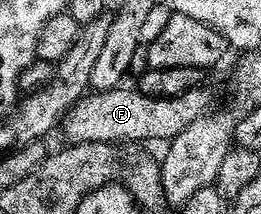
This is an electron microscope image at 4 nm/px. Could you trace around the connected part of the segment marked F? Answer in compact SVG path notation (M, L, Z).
M205 86L192 88L175 98L151 98L147 94L137 91L136 87L125 87L109 88L106 92L93 90L82 96L59 124L60 131L65 131L66 141L69 144L82 144L83 142L103 142L108 144L118 142L117 140L137 140L133 142L162 140L162 142L168 142L174 140L179 133L187 130L200 116L206 115L214 107L213 96L205 89Z

